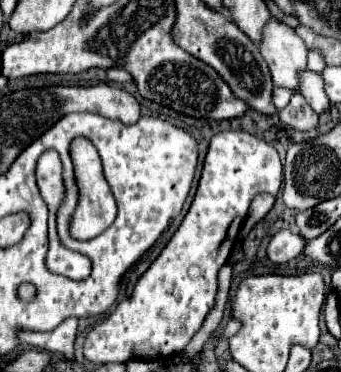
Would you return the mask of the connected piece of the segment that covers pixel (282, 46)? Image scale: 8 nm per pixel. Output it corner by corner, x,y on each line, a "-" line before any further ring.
275,17
263,27
263,39
259,43
273,83
297,91
297,71
307,67
307,47
295,29

